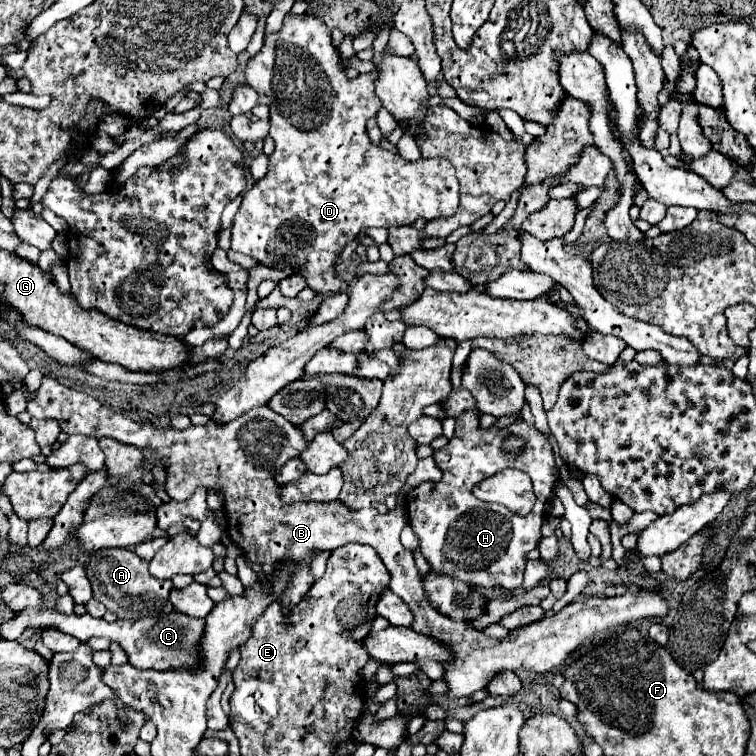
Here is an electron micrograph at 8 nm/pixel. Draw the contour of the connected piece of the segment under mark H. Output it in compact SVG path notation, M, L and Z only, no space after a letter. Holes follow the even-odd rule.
M469 410L457 418L455 436L449 440L449 444L435 452L437 466L443 470L443 478L439 482L427 482L419 484L415 490L407 494L407 516L413 532L419 536L421 542L421 554L431 564L435 572L443 572L447 576L459 578L473 588L487 588L487 590L501 590L501 592L513 592L523 582L523 570L527 564L527 554L537 546L541 540L541 526L545 522L545 510L547 502L553 498L553 490L557 484L557 478L553 476L553 448L547 442L547 438L529 426L523 420L517 420L509 428L497 430L495 426L481 430L479 428L479 410ZM507 436L521 436L525 440L523 448L513 456L513 452L505 452L503 444ZM503 468L517 468L531 476L533 488L537 494L533 512L529 516L515 516L507 508L483 508L481 500L471 496L471 490L481 480L497 474Z

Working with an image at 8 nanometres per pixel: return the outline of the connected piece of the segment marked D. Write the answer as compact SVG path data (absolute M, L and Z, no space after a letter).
M311 12L303 14L303 16L285 16L283 28L277 34L271 34L271 36L265 38L265 44L259 50L259 54L249 60L245 74L247 74L247 84L251 88L255 88L255 92L259 94L259 104L269 104L269 108L271 108L271 130L269 130L269 136L275 140L275 150L269 156L269 172L261 180L257 180L251 190L245 192L243 204L241 204L239 212L235 214L235 220L233 220L233 226L231 226L231 232L233 232L231 250L243 252L243 254L255 258L259 264L269 266L269 268L281 270L281 268L289 266L293 272L297 272L297 274L301 274L305 278L309 288L313 288L317 292L323 292L323 294L325 292L339 292L339 290L345 288L345 282L337 280L335 264L339 260L339 254L347 246L347 242L351 242L359 234L361 228L371 228L371 226L387 226L389 228L389 226L397 226L397 216L395 214L403 214L403 224L413 224L419 216L423 216L427 220L433 220L433 218L453 216L453 212L457 210L457 204L459 204L459 184L457 184L457 178L455 178L455 168L447 160L443 160L443 158L429 158L429 160L421 158L417 162L409 162L405 158L393 156L391 152L371 144L371 140L367 136L367 120L377 116L379 108L383 106L381 100L375 96L375 80L379 76L379 68L371 70L369 74L357 76L357 80L347 80L345 78L345 70L341 66L339 52L331 46L331 30L323 22L323 18L319 18L319 16L311 14Z

